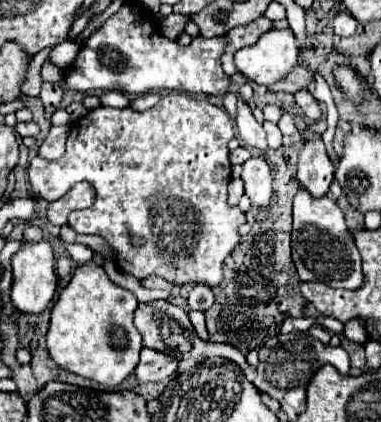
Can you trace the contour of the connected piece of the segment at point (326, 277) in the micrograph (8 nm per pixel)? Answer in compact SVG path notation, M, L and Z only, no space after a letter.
M299 190L293 198L293 262L303 282L323 282L333 288L357 290L363 282L361 256L355 240L347 230L343 212L329 196L311 198L307 190Z

